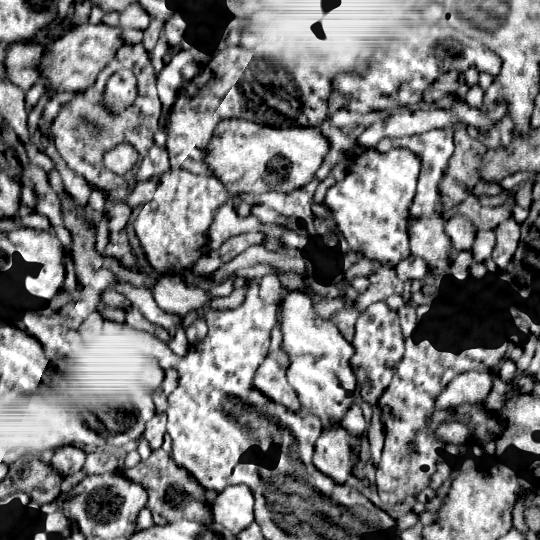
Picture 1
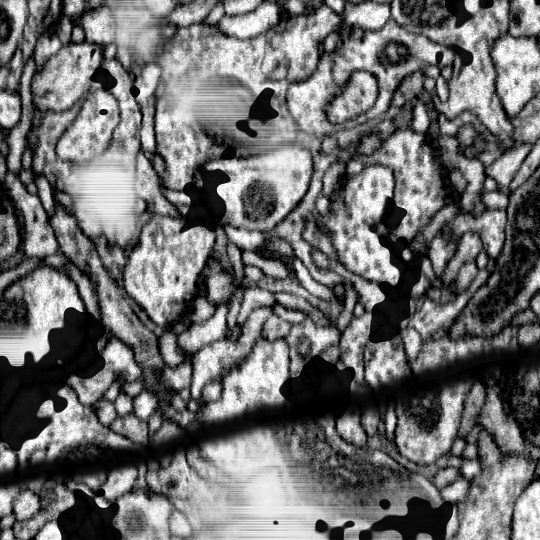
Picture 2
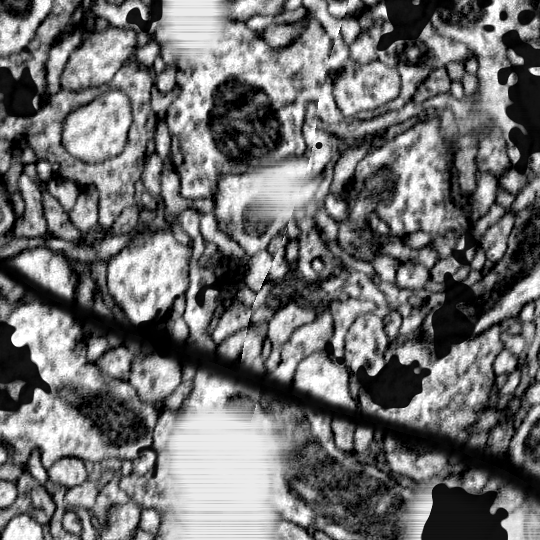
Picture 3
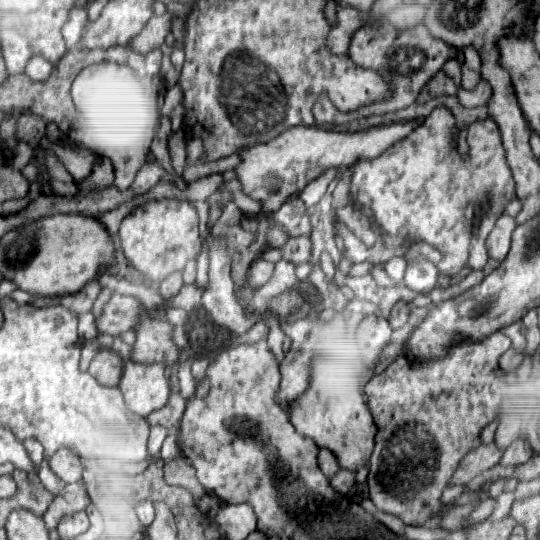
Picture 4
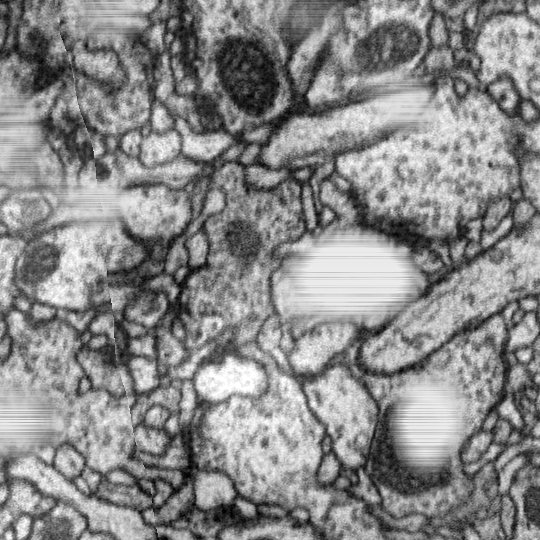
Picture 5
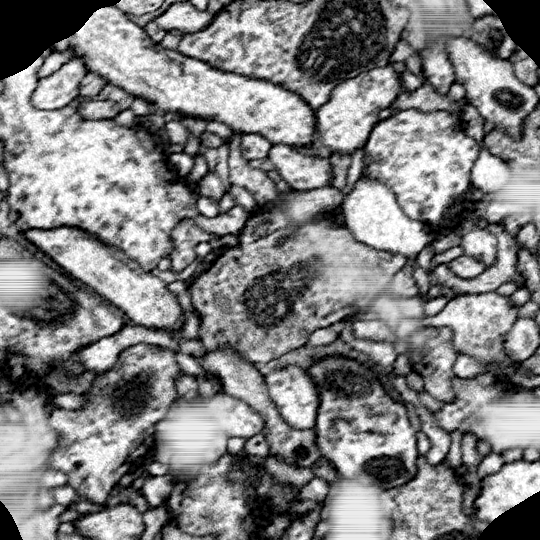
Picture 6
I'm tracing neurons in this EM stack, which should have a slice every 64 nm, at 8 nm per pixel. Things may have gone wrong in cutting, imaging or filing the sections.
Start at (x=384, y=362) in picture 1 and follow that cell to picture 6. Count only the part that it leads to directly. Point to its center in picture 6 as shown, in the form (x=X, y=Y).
(x=254, y=145)

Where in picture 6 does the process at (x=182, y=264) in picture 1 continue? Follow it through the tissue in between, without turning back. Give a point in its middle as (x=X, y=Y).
(x=294, y=392)

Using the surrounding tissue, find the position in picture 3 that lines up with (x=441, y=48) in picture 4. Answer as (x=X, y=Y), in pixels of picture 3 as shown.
(x=441, y=40)

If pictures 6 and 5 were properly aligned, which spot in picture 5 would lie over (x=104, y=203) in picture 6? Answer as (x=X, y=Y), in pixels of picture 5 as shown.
(x=417, y=160)

